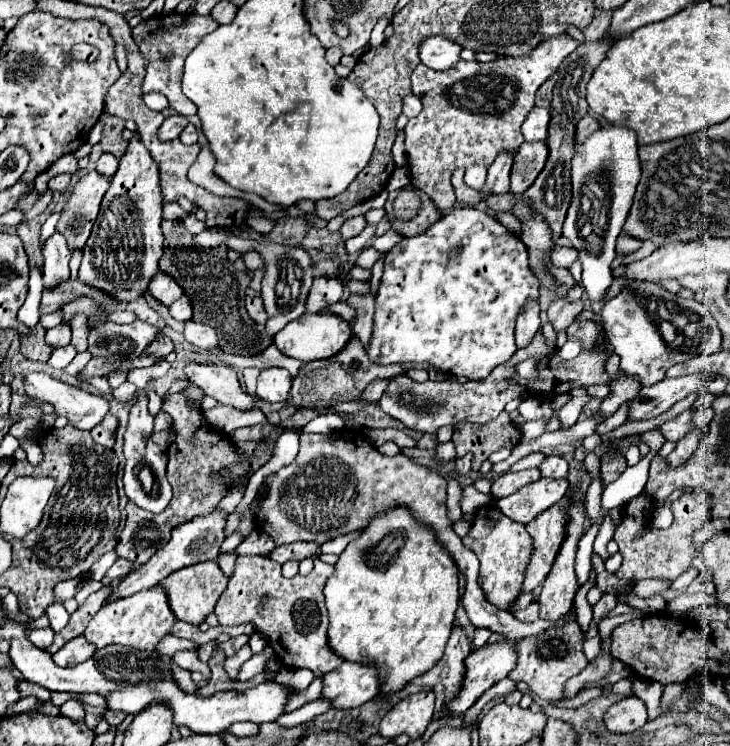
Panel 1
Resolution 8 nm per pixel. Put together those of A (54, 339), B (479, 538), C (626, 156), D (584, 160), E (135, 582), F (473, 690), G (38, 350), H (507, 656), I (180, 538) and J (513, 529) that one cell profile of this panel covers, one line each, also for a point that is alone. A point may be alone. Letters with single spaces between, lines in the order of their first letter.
A
B J
C D
E I
F H
G

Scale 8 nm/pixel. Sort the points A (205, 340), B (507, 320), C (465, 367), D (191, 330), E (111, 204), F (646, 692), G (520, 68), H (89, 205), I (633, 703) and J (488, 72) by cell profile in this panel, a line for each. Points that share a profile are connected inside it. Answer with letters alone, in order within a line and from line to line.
A D
B C
E
F
G J
H
I

